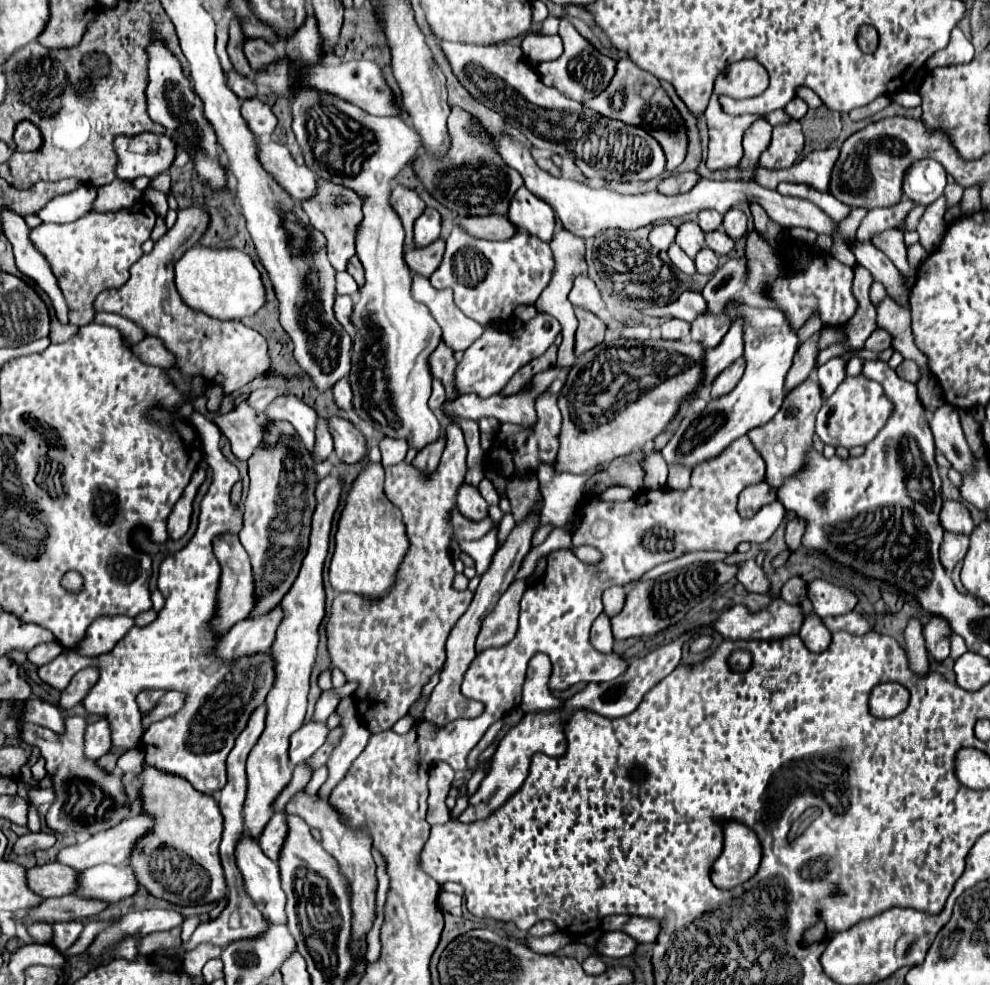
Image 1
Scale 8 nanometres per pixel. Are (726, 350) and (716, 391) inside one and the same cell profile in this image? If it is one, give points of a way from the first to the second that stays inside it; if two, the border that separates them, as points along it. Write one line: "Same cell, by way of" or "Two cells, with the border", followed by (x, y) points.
Two cells, with the border (711, 386), (713, 381), (727, 367), (733, 365), (739, 357), (743, 356)

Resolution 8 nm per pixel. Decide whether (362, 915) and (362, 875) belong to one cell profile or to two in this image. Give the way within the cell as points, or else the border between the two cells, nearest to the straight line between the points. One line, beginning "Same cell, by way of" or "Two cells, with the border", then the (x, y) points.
Same cell, by way of (361, 895)

